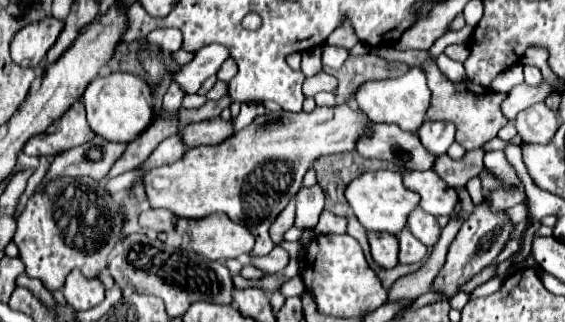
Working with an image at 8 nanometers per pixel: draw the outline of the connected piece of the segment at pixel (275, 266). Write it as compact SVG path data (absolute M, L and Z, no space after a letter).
M276 246L270 254L262 256L262 258L252 258L250 256L250 264L266 274L274 274L274 272L280 272L286 264L288 264L288 252L280 246Z

